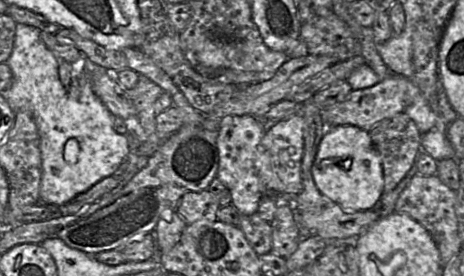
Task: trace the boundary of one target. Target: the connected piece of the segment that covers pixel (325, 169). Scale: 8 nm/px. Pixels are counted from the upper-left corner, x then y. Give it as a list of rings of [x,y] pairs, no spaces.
[[[355,125],[327,128],[318,147],[312,175],[323,197],[348,212],[375,209],[383,195],[384,177],[380,156],[369,132]]]

